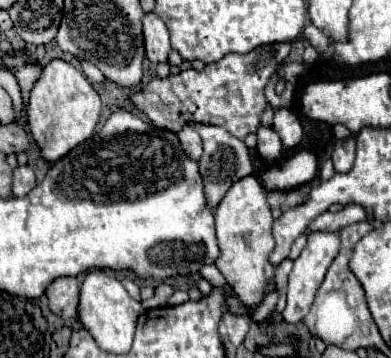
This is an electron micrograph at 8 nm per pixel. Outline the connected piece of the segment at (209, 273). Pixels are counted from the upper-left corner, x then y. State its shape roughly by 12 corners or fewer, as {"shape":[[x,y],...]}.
{"shape":[[215,265],[203,267],[199,273],[213,287],[227,287],[225,277]]}

